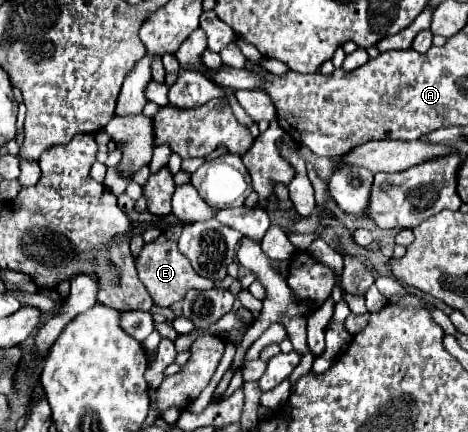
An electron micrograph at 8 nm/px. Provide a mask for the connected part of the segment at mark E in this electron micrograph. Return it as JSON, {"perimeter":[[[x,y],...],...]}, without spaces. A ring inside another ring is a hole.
{"perimeter":[[[160,234],[152,242],[146,242],[144,250],[140,250],[138,256],[134,256],[134,264],[136,264],[136,270],[138,270],[138,278],[142,280],[142,284],[150,292],[154,304],[160,306],[160,308],[170,308],[174,302],[182,300],[186,296],[186,292],[192,290],[192,288],[194,290],[208,290],[208,288],[214,286],[212,280],[196,274],[196,270],[188,262],[188,258],[184,258],[180,254],[176,242],[166,238],[164,234]]]}

